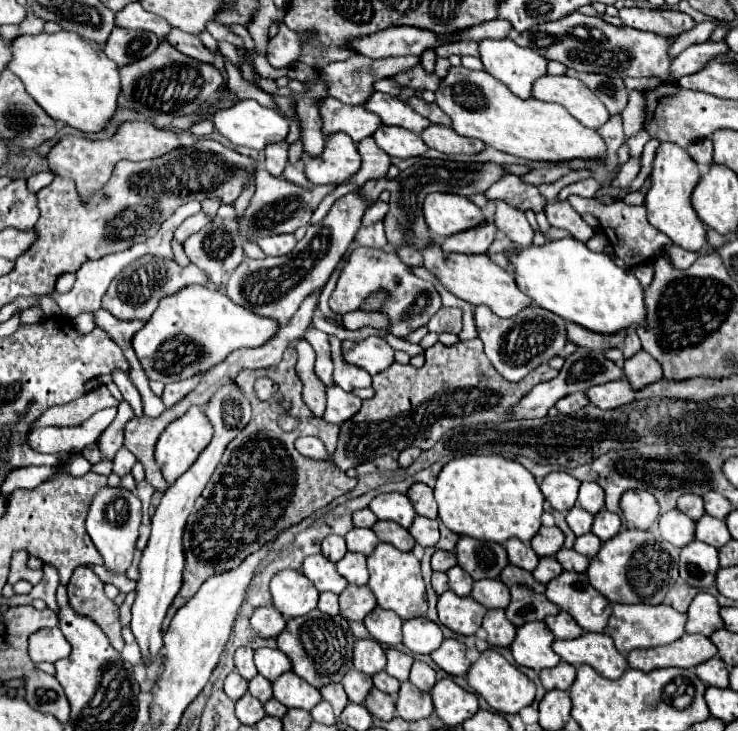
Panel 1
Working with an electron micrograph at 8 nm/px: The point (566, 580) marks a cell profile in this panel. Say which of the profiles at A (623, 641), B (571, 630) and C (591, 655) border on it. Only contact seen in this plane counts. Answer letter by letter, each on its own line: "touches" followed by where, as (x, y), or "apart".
A: touches (608, 617)
B: touches (574, 619)
C: touches (593, 631)

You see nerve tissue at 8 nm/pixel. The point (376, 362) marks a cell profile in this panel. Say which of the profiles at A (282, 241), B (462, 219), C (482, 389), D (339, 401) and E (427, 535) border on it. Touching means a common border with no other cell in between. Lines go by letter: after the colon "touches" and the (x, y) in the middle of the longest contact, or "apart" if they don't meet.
A: apart
B: apart
C: touches (383, 370)
D: apart
E: apart

